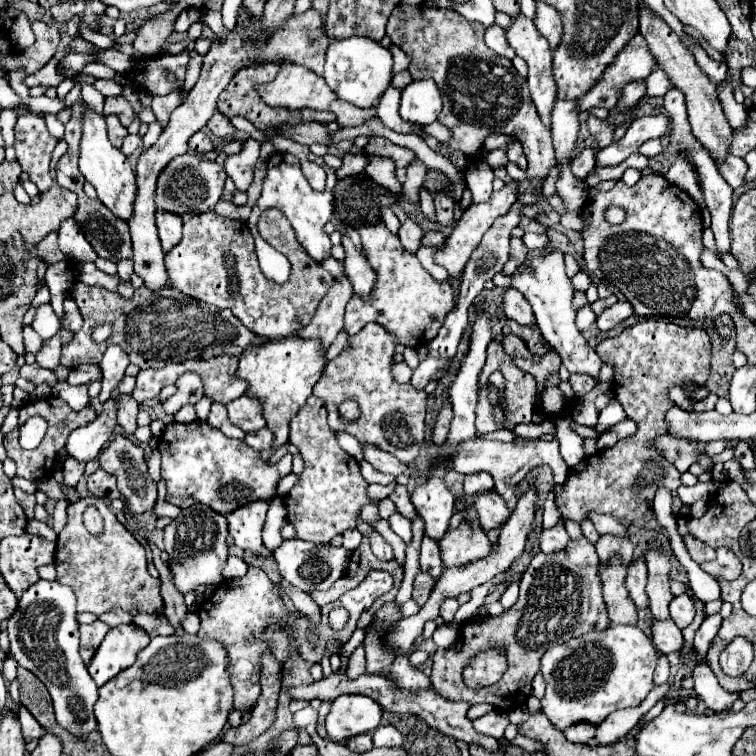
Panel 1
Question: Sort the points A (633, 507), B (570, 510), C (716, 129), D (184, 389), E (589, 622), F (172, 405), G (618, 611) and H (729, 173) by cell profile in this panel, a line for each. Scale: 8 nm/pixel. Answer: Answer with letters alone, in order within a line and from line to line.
A B
C
D F
E
G
H

